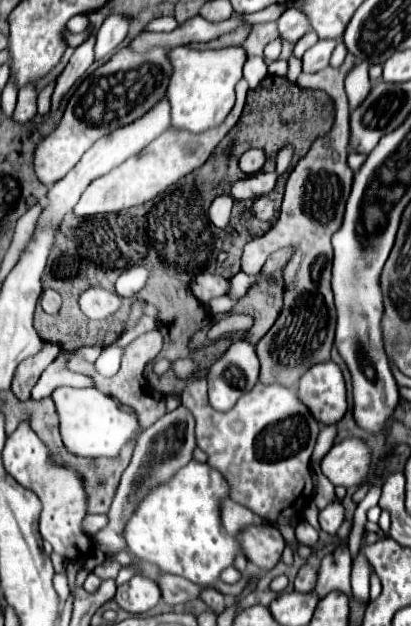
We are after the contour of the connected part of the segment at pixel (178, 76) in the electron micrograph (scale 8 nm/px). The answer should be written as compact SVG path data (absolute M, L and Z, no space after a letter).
M227 46L219 50L193 50L193 48L173 48L169 52L169 62L173 64L173 74L169 78L169 100L171 100L171 128L185 128L189 132L203 132L219 126L235 104L235 84L241 80L241 70L247 54L241 46Z

